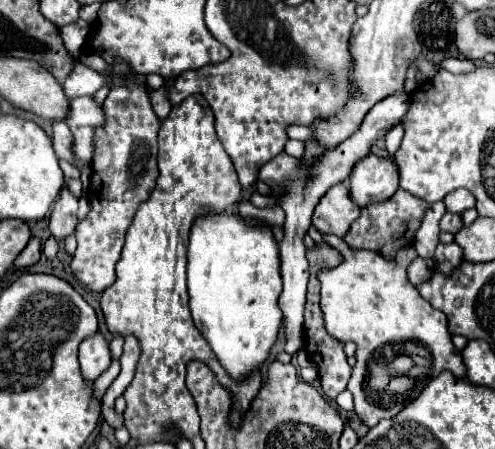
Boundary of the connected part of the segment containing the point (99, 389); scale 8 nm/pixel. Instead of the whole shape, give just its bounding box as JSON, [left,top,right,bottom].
[93,360,121,398]

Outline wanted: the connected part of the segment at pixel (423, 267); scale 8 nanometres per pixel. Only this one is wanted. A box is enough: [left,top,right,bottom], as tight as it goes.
[407,258,433,286]

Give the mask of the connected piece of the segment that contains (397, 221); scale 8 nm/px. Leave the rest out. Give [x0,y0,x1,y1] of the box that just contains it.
[345,188,430,260]

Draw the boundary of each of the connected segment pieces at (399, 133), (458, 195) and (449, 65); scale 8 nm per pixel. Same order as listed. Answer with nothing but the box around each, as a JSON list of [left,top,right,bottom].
[[385,126,404,155],[443,188,475,212],[443,58,477,74]]

